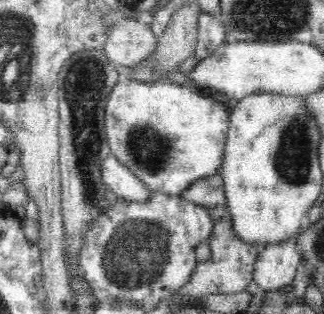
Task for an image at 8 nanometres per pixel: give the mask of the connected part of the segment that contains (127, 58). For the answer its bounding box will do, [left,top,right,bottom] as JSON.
[103,20,157,67]

